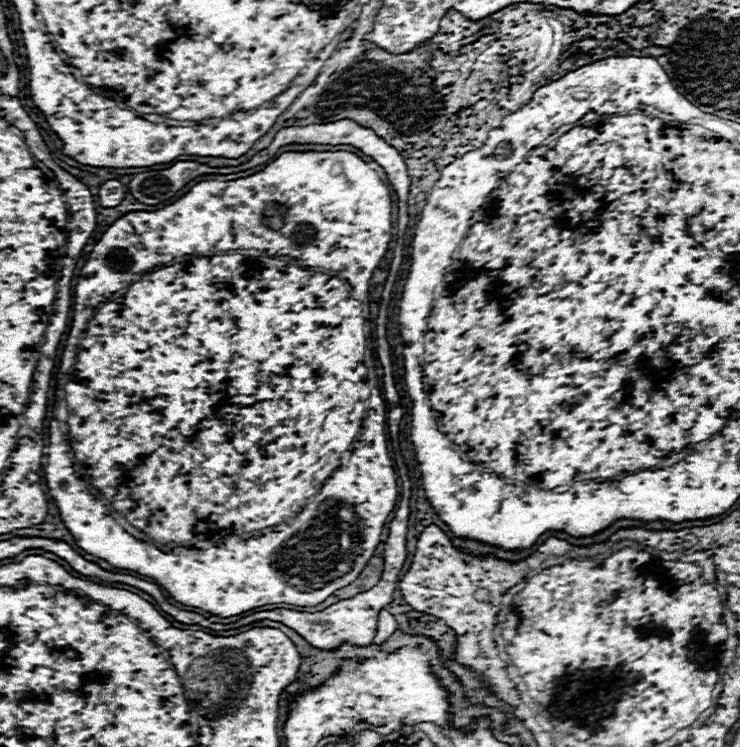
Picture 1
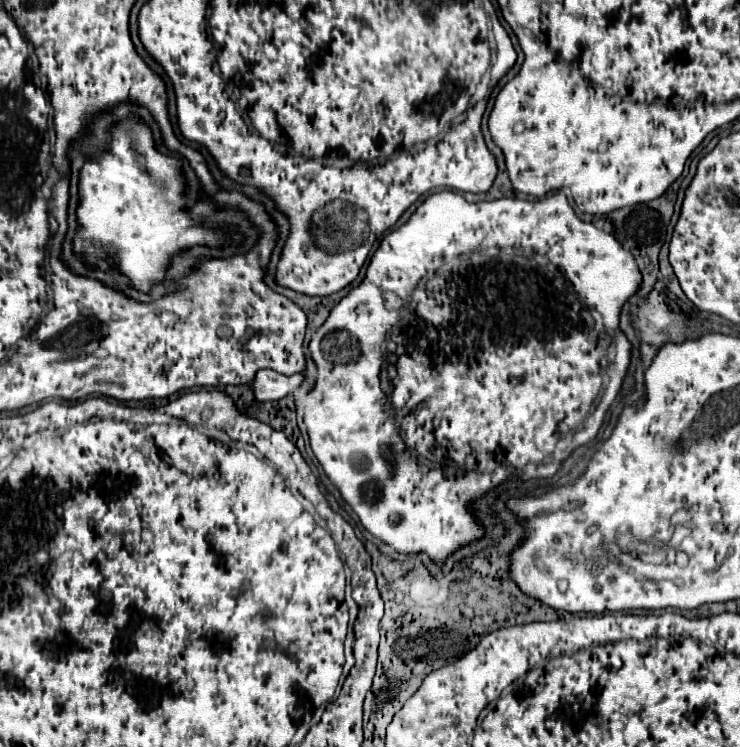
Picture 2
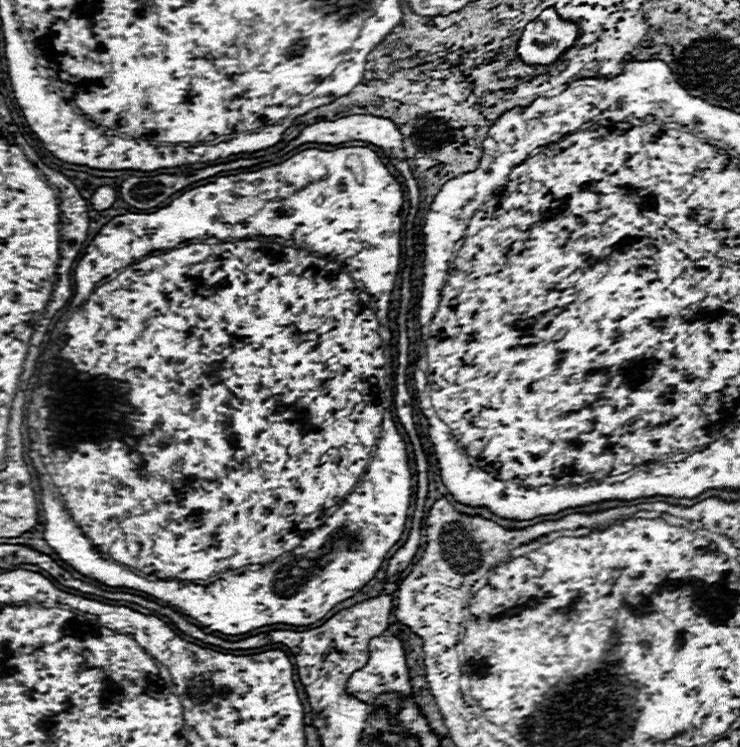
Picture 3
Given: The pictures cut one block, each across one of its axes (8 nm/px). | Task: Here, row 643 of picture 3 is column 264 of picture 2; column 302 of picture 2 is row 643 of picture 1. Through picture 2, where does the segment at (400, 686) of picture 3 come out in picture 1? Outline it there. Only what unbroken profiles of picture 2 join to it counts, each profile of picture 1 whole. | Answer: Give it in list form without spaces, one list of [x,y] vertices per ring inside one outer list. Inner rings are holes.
[[[384,608],[380,612],[380,618],[378,618],[378,630],[376,630],[376,636],[374,636],[374,644],[382,644],[390,634],[394,634],[398,630],[398,622],[396,618]]]

